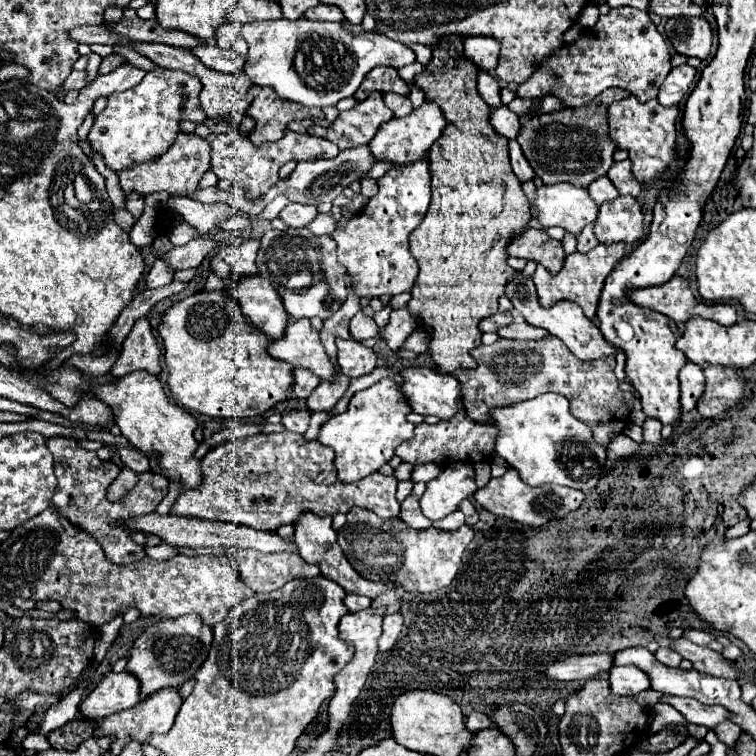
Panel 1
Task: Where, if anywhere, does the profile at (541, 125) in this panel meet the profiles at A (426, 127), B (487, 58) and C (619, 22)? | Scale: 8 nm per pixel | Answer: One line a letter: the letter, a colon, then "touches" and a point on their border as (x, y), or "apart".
A: apart
B: apart
C: touches (599, 93)

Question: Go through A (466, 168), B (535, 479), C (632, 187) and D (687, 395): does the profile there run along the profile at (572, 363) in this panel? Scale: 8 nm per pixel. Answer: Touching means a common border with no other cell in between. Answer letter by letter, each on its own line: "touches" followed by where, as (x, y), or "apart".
A: touches (474, 359)
B: touches (569, 410)
C: apart
D: apart

